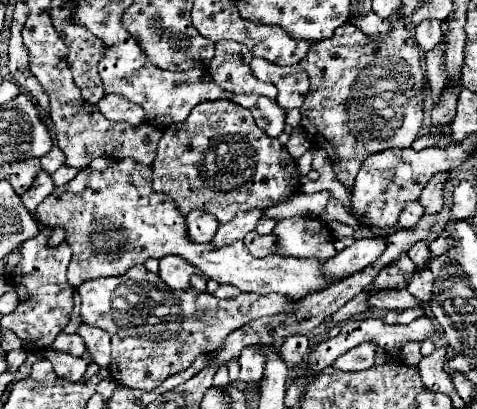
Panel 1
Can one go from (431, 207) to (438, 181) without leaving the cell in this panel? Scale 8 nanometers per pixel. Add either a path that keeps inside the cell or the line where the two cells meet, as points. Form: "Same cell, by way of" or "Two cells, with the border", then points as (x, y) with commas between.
Same cell, by way of (435, 194)

